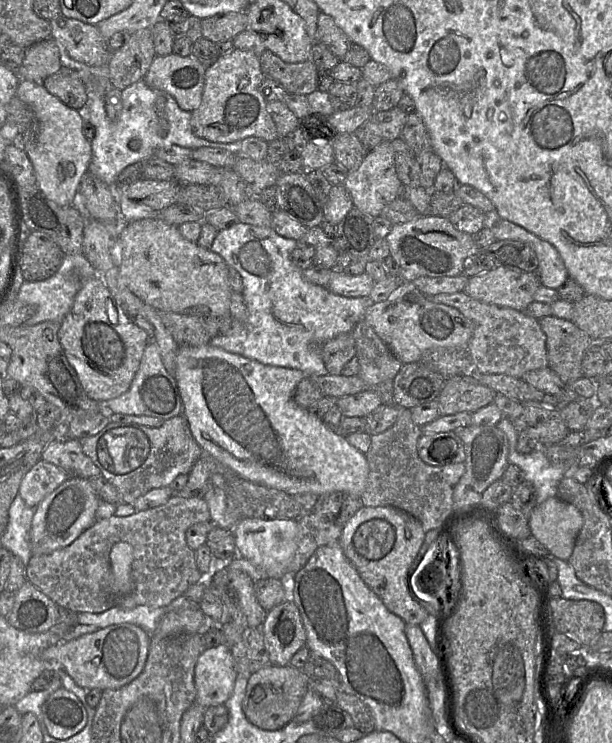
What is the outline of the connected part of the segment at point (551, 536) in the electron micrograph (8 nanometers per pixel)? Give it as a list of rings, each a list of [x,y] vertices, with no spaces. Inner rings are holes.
[[[553,496],[541,504],[536,504],[528,521],[531,535],[544,545],[550,554],[568,561],[583,526],[583,516],[579,509]]]

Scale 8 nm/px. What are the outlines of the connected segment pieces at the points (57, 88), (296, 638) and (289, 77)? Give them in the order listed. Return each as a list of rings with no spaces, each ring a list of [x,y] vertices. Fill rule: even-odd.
[[[61,67],[55,74],[47,77],[43,87],[66,106],[81,110],[88,99],[86,87],[77,72]]]
[[[289,597],[267,611],[261,629],[271,665],[289,665],[292,656],[306,646],[306,632],[300,612]]]
[[[266,49],[260,55],[259,61],[264,77],[280,83],[288,94],[309,95],[317,90],[318,69],[311,59],[286,63]]]

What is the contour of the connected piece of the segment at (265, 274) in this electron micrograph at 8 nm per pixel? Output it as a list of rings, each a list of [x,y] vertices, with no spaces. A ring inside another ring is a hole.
[[[242,222],[217,232],[210,249],[241,276],[243,282],[241,295],[247,307],[248,317],[241,332],[211,338],[208,344],[265,365],[298,369],[308,377],[328,375],[316,346],[340,334],[351,332],[356,323],[363,320],[365,311],[372,302],[369,297],[340,296],[326,287],[304,280],[301,270],[290,258],[291,252],[298,244],[296,240],[278,235],[270,227],[253,226]]]

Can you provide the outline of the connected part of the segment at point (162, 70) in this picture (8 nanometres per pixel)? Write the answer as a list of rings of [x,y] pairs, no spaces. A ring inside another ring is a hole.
[[[173,53],[166,56],[156,55],[143,80],[150,88],[171,95],[183,111],[192,112],[199,106],[201,101],[206,69],[192,55],[186,57]]]

